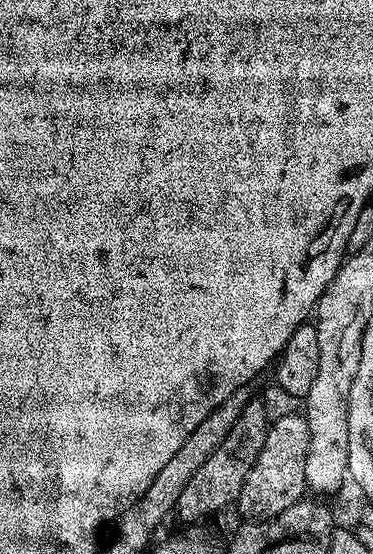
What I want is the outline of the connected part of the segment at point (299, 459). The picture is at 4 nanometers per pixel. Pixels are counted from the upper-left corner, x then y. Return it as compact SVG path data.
M304 413L279 416L270 421L263 448L251 472L247 472L247 480L243 480L243 488L235 503L235 510L242 514L242 519L268 520L277 517L285 508L306 497L305 473L310 440L311 432Z

